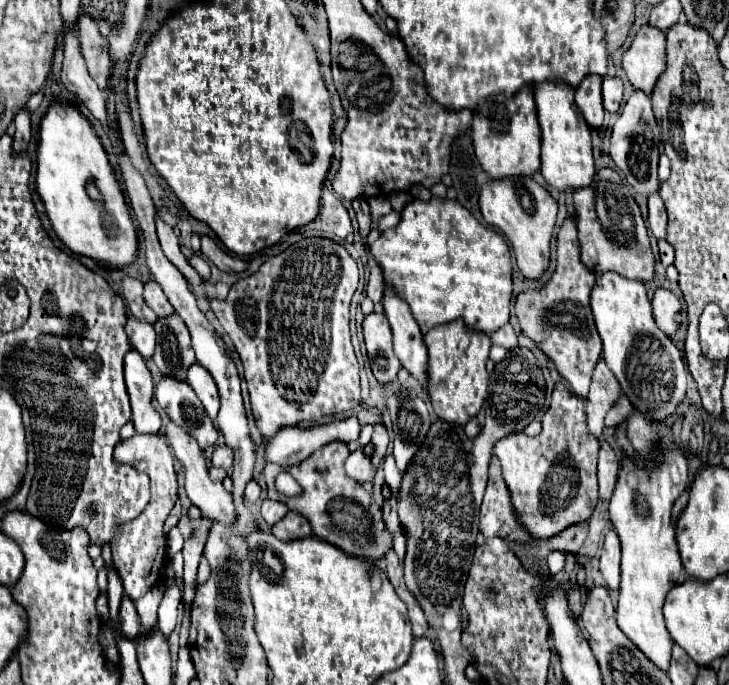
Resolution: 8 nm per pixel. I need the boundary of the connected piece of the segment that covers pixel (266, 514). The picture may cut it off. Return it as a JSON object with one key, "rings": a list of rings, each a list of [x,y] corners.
{"rings":[[[264,499],[264,503],[262,503],[262,517],[264,517],[264,521],[268,525],[278,523],[286,513],[288,513],[286,505],[282,505],[278,501],[272,501],[272,499]]]}

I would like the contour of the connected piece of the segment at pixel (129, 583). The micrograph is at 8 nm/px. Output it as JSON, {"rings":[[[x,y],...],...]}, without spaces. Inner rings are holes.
{"rings":[[[134,435],[128,441],[120,441],[114,449],[114,459],[118,463],[128,463],[136,469],[142,469],[150,477],[150,501],[146,511],[142,511],[136,521],[126,521],[118,533],[114,533],[112,541],[112,557],[124,581],[124,591],[130,599],[138,599],[144,591],[150,591],[164,579],[166,565],[166,537],[164,537],[164,521],[168,519],[168,509],[176,503],[178,483],[174,471],[174,455],[166,445],[162,435]]]}

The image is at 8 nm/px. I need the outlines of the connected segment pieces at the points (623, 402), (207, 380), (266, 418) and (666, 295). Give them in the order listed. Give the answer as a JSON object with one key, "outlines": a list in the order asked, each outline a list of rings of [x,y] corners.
{"outlines":[[[[622,395],[622,397],[620,397],[620,401],[618,401],[616,405],[613,405],[610,411],[607,413],[605,417],[605,424],[607,426],[615,427],[620,423],[620,421],[628,419],[632,411],[634,411],[634,409],[632,409],[630,401],[626,399],[626,395]]],[[[192,365],[190,371],[188,371],[188,383],[192,385],[194,393],[200,397],[206,413],[216,419],[218,415],[218,409],[220,409],[220,397],[218,397],[218,387],[216,387],[216,381],[214,377],[208,373],[206,367],[202,365]]],[[[300,239],[280,255],[268,259],[258,273],[232,285],[222,303],[210,303],[224,331],[230,335],[248,383],[252,415],[264,441],[274,437],[276,429],[316,421],[326,415],[356,409],[360,405],[358,361],[350,341],[348,309],[358,287],[358,267],[350,253],[330,239]]],[[[658,289],[652,301],[654,307],[654,319],[658,327],[668,335],[674,337],[680,323],[682,323],[682,305],[678,297],[666,289]]]]}

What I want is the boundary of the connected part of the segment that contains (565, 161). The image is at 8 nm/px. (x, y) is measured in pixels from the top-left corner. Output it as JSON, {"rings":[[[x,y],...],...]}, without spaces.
{"rings":[[[542,83],[534,89],[538,119],[542,127],[542,175],[544,181],[558,189],[582,189],[592,183],[596,173],[592,159],[592,143],[590,143],[590,127],[580,115],[574,103],[574,89],[564,83]]]}

